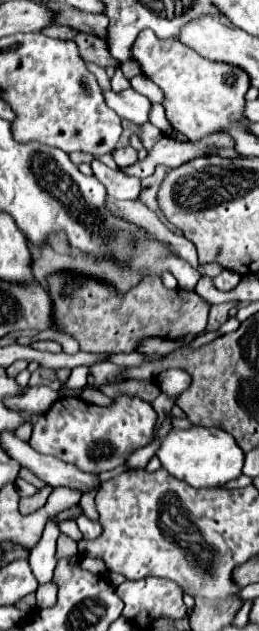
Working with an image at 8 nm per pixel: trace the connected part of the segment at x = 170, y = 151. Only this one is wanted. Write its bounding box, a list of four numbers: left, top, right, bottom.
[119,135,233,177]

